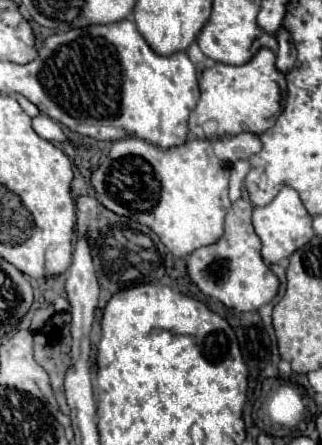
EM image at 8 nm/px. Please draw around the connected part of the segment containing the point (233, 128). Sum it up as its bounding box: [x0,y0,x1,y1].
[188,49,284,139]

